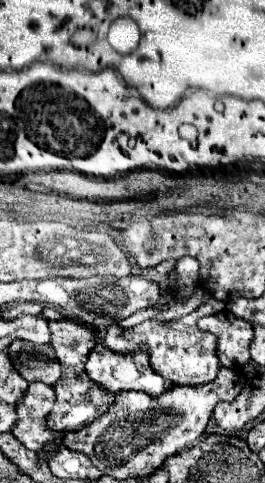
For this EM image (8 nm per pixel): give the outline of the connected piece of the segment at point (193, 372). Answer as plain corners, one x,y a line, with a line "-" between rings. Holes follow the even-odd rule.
210,297
206,304
198,307
198,310
170,320
170,322
156,322
150,320
144,326
132,328
132,330
122,330
117,324
107,327
104,341
106,345
116,351
145,351
150,356
150,364
160,376
166,380
178,384
178,386
198,386
198,384
208,384
216,378
220,370
220,362
216,356
216,338
212,334
200,332
196,322
198,318
206,315
213,315
226,309
226,302
-
140,330
140,332
134,332

